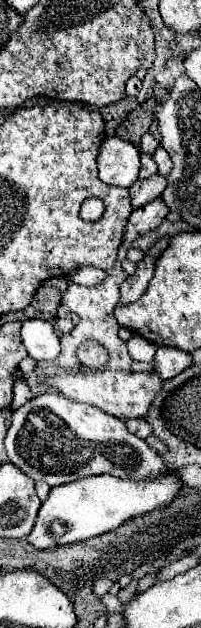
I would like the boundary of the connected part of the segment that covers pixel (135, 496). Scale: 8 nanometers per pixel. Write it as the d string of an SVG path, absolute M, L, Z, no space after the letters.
M97 475L53 487L49 497L41 503L37 523L33 525L25 541L29 541L35 549L49 549L55 545L85 541L89 537L117 529L131 517L149 513L159 505L167 505L169 501L173 501L173 497L177 497L181 487L183 483L173 475L159 477L157 481L125 481L111 475Z

